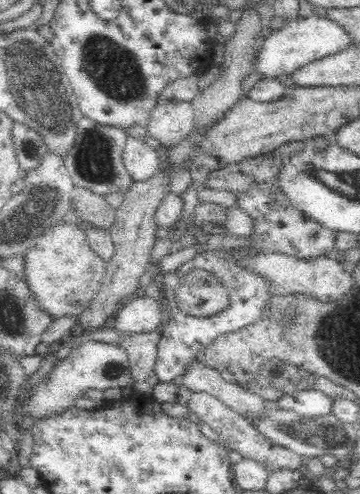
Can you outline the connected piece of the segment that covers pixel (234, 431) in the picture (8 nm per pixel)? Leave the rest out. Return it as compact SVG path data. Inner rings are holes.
M194 391L187 406L190 413L193 412L202 420L202 423L208 424L228 444L228 447L238 451L243 458L257 461L266 468L267 472L283 468L284 466L290 466L290 468L304 467L305 458L299 456L294 450L274 442L259 429L259 425L234 412L229 405L226 405L212 393Z

